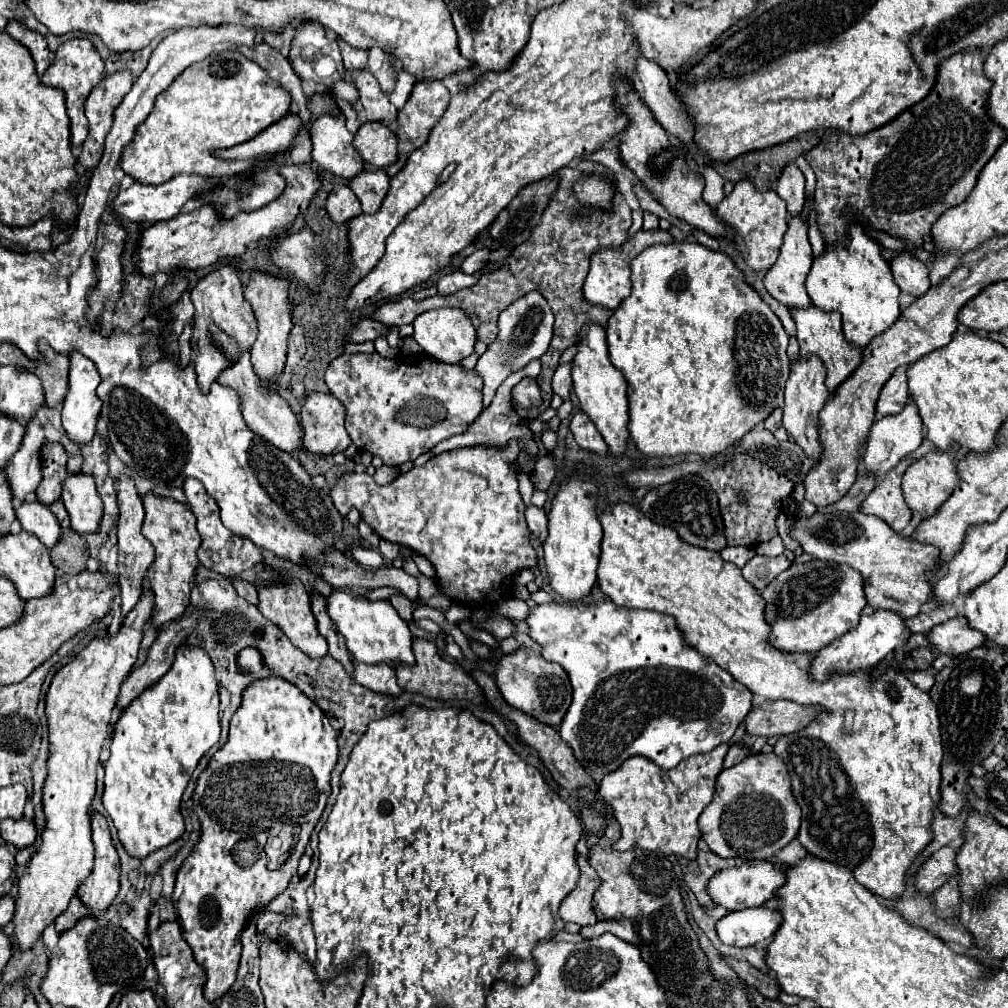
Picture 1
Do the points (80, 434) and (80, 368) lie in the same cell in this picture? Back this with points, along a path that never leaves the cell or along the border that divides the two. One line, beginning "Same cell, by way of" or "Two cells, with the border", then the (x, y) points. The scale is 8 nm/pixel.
Same cell, by way of (80, 409), (76, 373)

